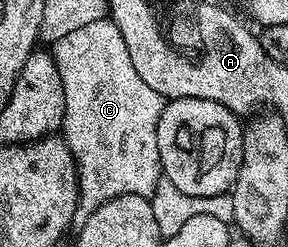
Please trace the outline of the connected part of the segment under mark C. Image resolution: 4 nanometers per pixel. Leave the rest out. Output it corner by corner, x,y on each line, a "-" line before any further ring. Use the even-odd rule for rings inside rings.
97,24
86,28
77,28
74,32
68,33
67,36
62,36
62,40
51,43
50,53
52,59
56,61
58,76
62,76
62,92
66,92
66,112
64,113
62,137
76,161
76,175
80,181
79,213
84,216
93,214
95,210
102,208
102,204
127,194
149,199
155,190
155,185
162,177
160,153
158,152
158,120
164,111
166,99
158,92
154,92
154,88
150,88
142,80
142,76
138,76
138,72
134,72
134,64
130,64
130,52
126,52
126,40
122,40
122,32
118,32
118,28
111,24

